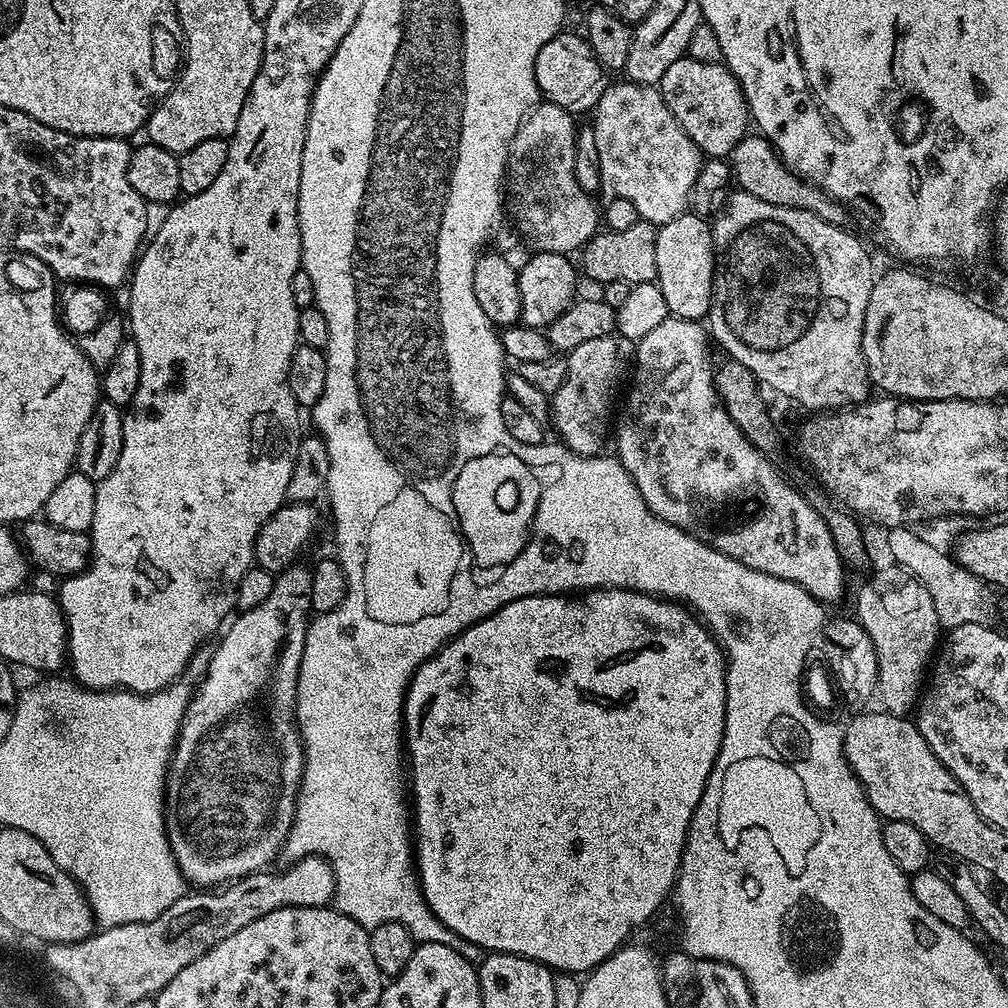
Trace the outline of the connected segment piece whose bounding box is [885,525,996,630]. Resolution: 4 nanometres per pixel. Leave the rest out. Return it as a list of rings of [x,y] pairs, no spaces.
[[[904,525],[887,531],[886,546],[891,558],[925,586],[936,609],[941,629],[951,630],[960,625],[991,625],[996,616],[995,591],[980,577],[970,574],[949,554],[936,550],[920,539],[915,529]]]

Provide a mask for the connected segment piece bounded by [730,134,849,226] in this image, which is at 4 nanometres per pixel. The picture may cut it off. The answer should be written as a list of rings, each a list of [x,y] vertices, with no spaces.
[[[745,134],[734,146],[730,157],[732,179],[735,187],[742,192],[754,194],[754,198],[762,198],[762,202],[770,202],[770,206],[786,206],[794,210],[806,210],[818,218],[831,224],[847,225],[849,213],[839,200],[827,196],[821,188],[800,179],[796,173],[786,167],[781,161],[772,143],[759,134]]]

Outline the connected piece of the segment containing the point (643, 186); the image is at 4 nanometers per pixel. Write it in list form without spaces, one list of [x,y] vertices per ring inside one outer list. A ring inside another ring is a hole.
[[[609,83],[594,109],[594,139],[598,141],[600,186],[612,198],[626,198],[640,219],[662,225],[689,207],[702,153],[664,104],[659,87]]]

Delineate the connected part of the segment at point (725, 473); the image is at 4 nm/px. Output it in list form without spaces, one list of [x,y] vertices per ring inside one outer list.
[[[669,315],[663,320],[646,338],[635,341],[634,363],[630,368],[630,378],[632,376],[632,389],[628,392],[628,401],[624,404],[624,409],[620,412],[620,417],[614,420],[614,438],[616,434],[616,449],[614,455],[619,460],[620,465],[627,470],[630,478],[634,478],[634,486],[638,486],[638,494],[646,502],[646,506],[658,518],[678,526],[683,532],[688,532],[691,536],[696,536],[702,542],[706,542],[712,548],[716,548],[722,554],[734,558],[738,564],[745,564],[754,570],[762,570],[762,574],[770,574],[774,578],[782,578],[786,582],[800,584],[802,590],[806,590],[812,597],[825,606],[831,606],[835,600],[840,600],[844,596],[844,572],[846,565],[840,559],[839,552],[835,548],[830,530],[827,529],[826,522],[816,513],[806,498],[795,488],[792,489],[782,477],[779,476],[777,465],[772,464],[742,434],[742,430],[730,418],[730,414],[724,409],[724,402],[716,393],[716,382],[714,379],[714,360],[711,360],[712,352],[708,349],[710,336],[703,323],[695,320],[683,320],[677,316]]]

